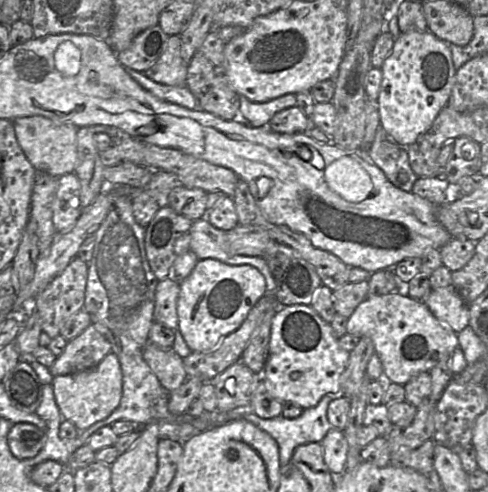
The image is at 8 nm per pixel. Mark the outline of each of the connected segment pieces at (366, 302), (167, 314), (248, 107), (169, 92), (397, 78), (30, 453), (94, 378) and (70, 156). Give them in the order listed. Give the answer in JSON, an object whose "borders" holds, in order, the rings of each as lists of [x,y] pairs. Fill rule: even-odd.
{"borders":[[[[398,292],[367,296],[348,318],[346,333],[370,338],[381,360],[385,380],[403,386],[439,362],[448,362],[459,347],[458,333],[438,320],[423,301]]],[[[171,277],[158,281],[155,289],[154,320],[172,330],[178,329],[177,302],[180,282]]],[[[287,93],[266,102],[253,102],[240,96],[240,116],[252,127],[269,125],[275,113],[292,106],[297,106],[296,94]]],[[[129,68],[126,71],[143,89],[157,98],[188,109],[199,109],[197,99],[186,85],[167,86],[147,78],[144,72],[137,72]]],[[[431,31],[401,33],[395,39],[390,54],[381,67],[382,81],[377,107],[381,127],[401,147],[407,147],[430,129],[433,122],[448,103],[455,82],[456,69],[453,65],[450,43],[437,38]]],[[[26,422],[14,424],[7,436],[9,449],[18,459],[35,457],[42,449],[45,441],[45,431]]],[[[109,353],[91,369],[55,376],[52,386],[62,417],[72,421],[80,431],[84,431],[94,423],[107,418],[120,404],[123,374],[119,359],[115,353]]],[[[44,116],[15,118],[15,135],[25,156],[38,172],[59,177],[73,173],[77,165],[77,128],[70,123],[56,123]]]]}

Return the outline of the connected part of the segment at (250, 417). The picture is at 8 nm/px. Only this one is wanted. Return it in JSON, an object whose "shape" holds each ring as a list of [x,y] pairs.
{"shape":[[[342,392],[326,394],[316,406],[304,409],[300,416],[293,419],[285,418],[282,414],[263,419],[250,413],[230,418],[229,421],[244,419],[271,435],[279,447],[280,466],[284,467],[291,461],[293,452],[299,445],[311,442],[321,444],[327,432],[332,429],[327,418],[329,403],[342,396]]]}

